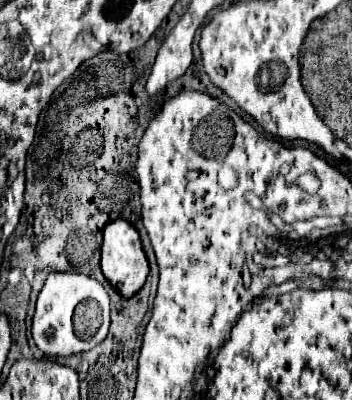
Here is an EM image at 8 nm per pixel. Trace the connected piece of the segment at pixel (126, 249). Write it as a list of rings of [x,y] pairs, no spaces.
[[[116,220],[116,222],[110,222],[106,228],[104,228],[104,242],[102,242],[102,274],[106,276],[106,280],[114,286],[114,290],[118,290],[120,296],[124,298],[130,298],[134,296],[146,282],[146,276],[148,276],[148,260],[146,260],[146,254],[142,250],[142,244],[140,244],[140,238],[138,238],[138,232],[136,228],[126,222],[126,220]]]

